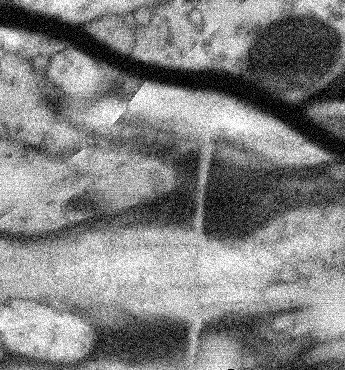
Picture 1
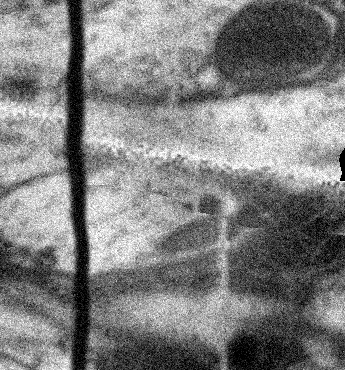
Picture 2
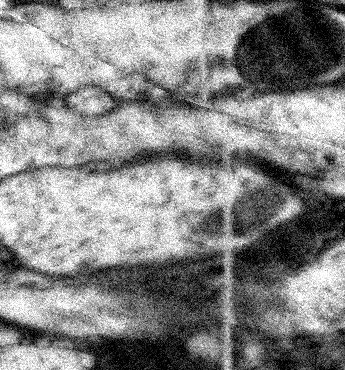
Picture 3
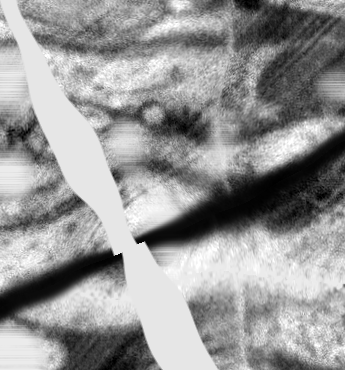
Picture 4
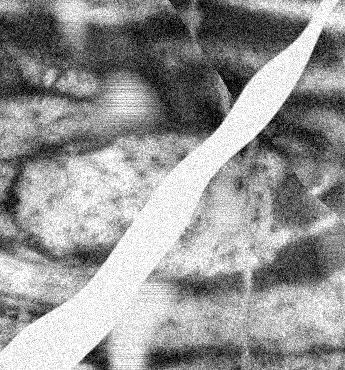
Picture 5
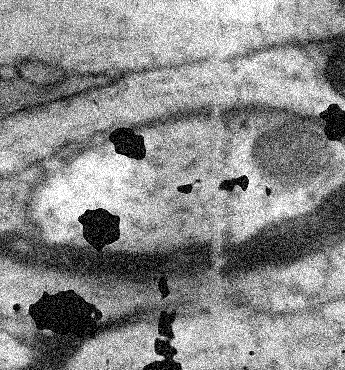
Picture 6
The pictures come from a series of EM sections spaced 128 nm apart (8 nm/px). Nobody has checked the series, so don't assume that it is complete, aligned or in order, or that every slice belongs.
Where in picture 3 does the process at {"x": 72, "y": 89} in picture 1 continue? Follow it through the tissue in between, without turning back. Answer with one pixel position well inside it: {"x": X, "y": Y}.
{"x": 87, "y": 101}

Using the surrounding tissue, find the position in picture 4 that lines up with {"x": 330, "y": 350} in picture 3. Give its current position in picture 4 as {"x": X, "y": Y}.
{"x": 343, "y": 320}

